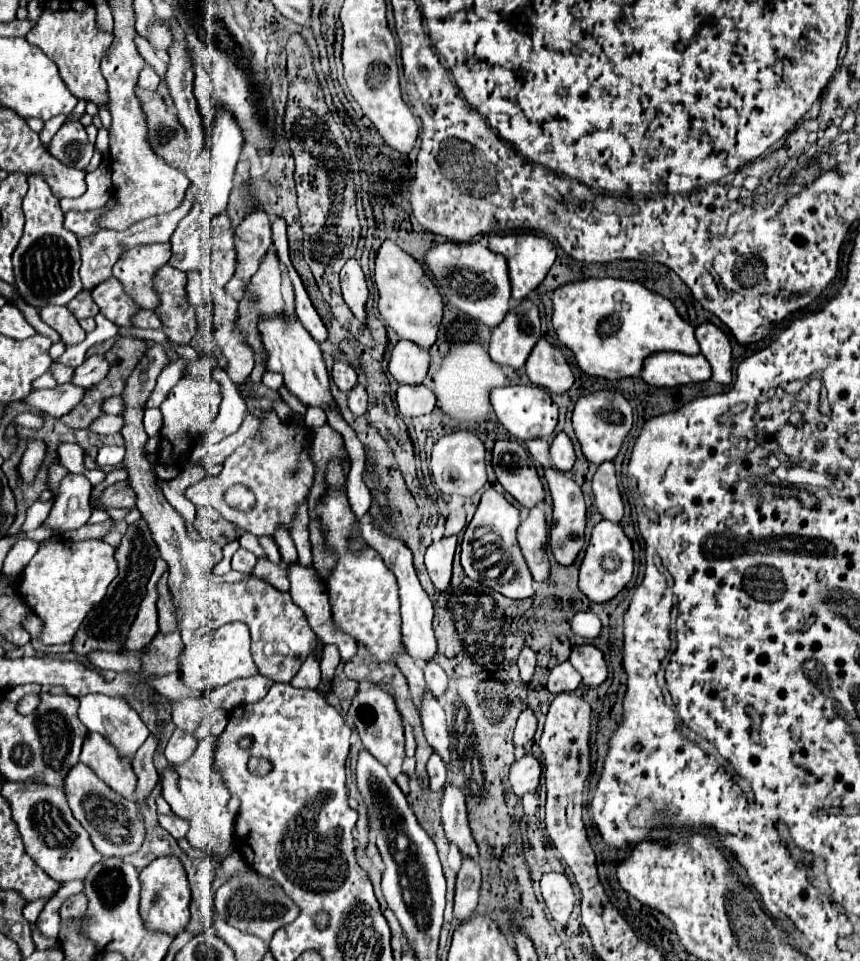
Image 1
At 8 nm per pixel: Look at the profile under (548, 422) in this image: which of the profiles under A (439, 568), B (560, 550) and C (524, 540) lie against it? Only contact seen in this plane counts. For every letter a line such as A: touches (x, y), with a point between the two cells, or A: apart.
A: apart
B: touches (537, 438)
C: apart

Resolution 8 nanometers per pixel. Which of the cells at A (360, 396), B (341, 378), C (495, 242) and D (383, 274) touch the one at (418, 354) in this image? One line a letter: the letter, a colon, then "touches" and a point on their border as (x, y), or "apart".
A: apart
B: apart
C: apart
D: touches (414, 343)

